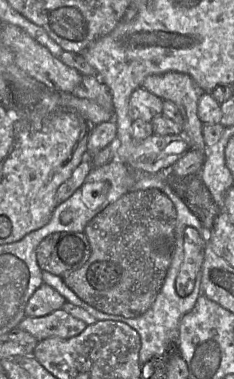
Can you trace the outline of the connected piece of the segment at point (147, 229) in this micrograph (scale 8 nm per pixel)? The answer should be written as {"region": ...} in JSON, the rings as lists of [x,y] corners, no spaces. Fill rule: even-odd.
{"region":[[[159,189],[129,191],[87,223],[84,233],[90,243],[90,257],[82,267],[64,275],[64,283],[82,301],[101,312],[128,318],[144,314],[155,302],[171,265],[176,249],[176,218],[173,202]]]}

